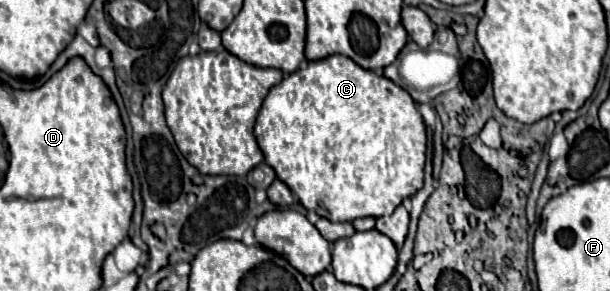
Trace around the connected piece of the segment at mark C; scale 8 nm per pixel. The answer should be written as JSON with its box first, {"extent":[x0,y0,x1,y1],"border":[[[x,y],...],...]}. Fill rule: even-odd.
{"extent":[254,55,426,221],"border":[[[346,55],[304,61],[298,71],[274,85],[258,113],[254,135],[276,177],[290,187],[308,211],[316,211],[330,221],[390,215],[404,197],[414,195],[424,183],[426,127],[416,103],[402,87],[358,67]]]}

